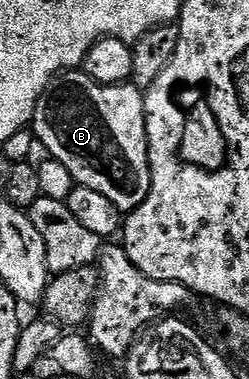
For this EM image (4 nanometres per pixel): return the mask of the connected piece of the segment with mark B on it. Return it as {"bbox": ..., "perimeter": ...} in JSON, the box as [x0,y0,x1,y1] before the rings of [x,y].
{"bbox":[33,69,151,213],"perimeter":[[[76,69],[55,76],[35,103],[33,130],[46,154],[61,161],[78,186],[97,189],[124,213],[138,209],[151,192],[143,96],[130,81],[101,85]]]}

